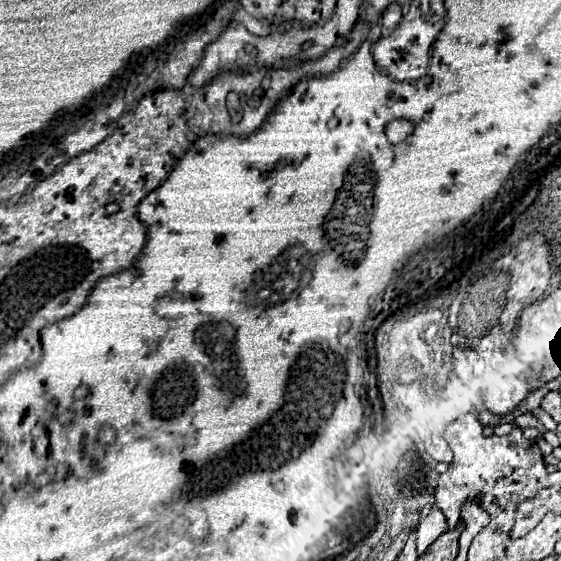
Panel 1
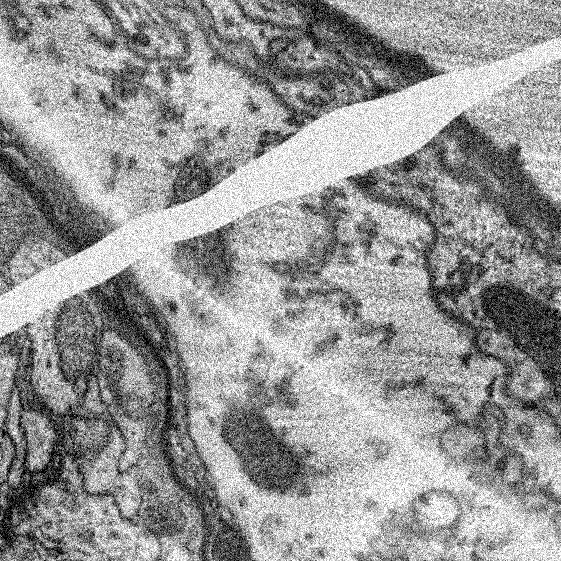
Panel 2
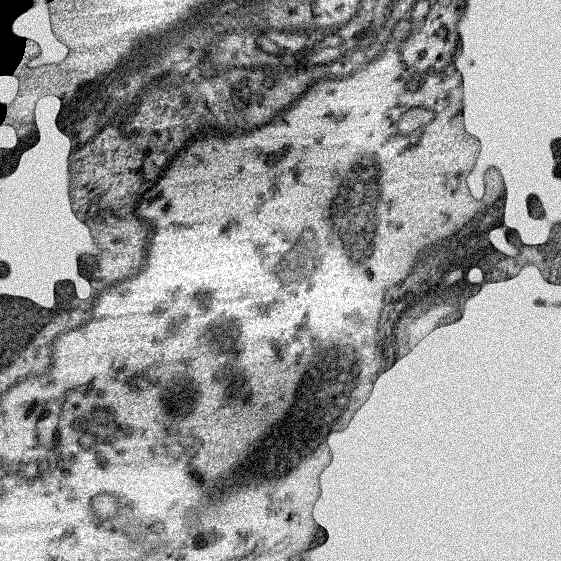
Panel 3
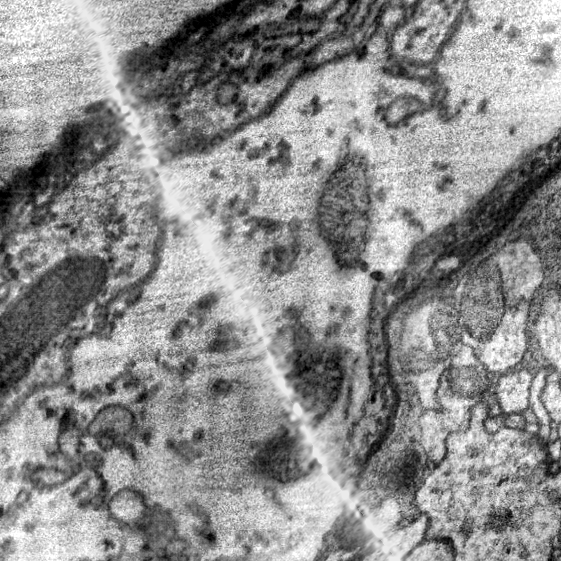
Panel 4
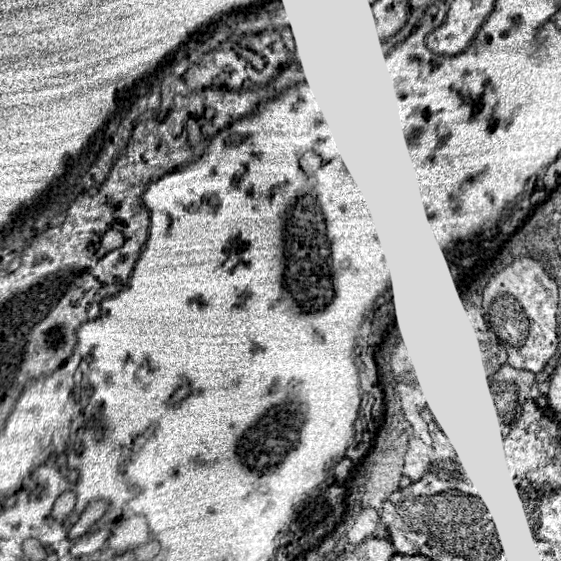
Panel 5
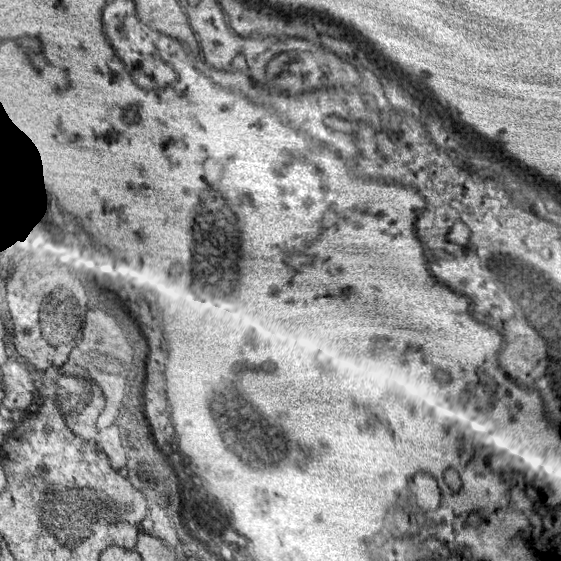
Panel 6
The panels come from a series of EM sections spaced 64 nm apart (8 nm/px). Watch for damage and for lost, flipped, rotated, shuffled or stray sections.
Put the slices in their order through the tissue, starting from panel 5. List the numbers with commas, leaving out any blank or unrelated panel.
5, 6, 2, 4, 3, 1

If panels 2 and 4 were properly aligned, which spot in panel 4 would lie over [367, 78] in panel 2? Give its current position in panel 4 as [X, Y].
[184, 86]

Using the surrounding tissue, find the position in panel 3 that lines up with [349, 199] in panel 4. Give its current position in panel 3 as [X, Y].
[359, 206]

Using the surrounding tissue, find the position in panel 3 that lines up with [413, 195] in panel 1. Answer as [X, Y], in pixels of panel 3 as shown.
[418, 185]

